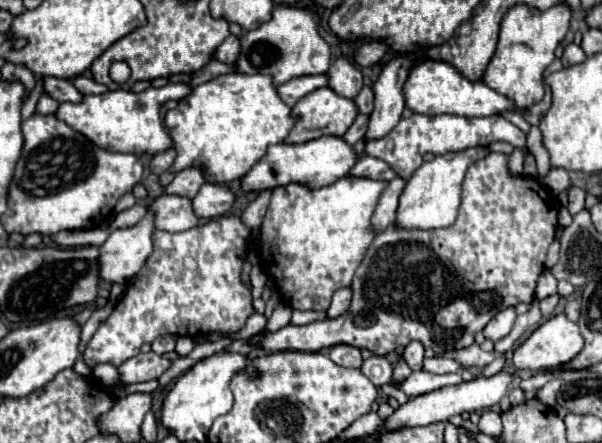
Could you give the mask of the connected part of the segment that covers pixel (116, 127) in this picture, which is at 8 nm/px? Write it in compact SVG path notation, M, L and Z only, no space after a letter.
M183 83L167 84L163 88L147 88L139 94L127 90L111 90L105 94L87 94L77 104L65 102L57 106L55 116L67 126L87 136L93 144L109 152L131 152L131 154L155 154L163 148L171 148L173 142L161 120L161 106L165 100L180 100L189 94L191 88Z

